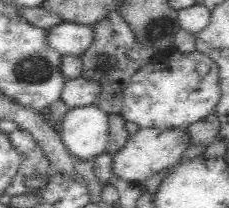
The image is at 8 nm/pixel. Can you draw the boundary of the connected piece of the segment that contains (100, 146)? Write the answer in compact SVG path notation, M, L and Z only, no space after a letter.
M93 105L68 109L59 133L71 156L81 160L95 159L106 151L109 115Z

